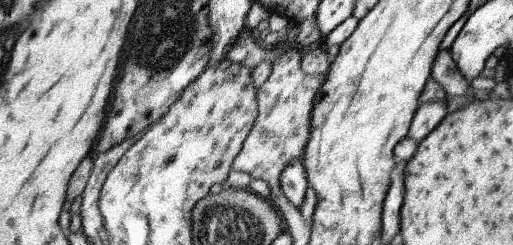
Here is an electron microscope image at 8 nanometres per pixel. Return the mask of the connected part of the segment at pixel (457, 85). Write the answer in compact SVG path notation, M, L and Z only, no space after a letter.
M450 49L439 52L432 77L446 90L447 98L463 96L470 87L470 82L462 75Z

